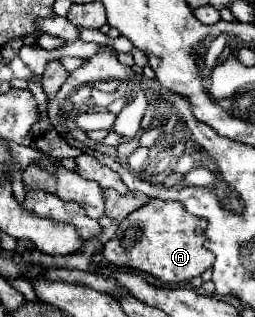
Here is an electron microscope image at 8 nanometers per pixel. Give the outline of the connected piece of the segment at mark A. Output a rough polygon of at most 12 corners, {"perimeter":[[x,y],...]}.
{"perimeter":[[149,200],[103,258],[167,284],[213,266],[207,222]]}

